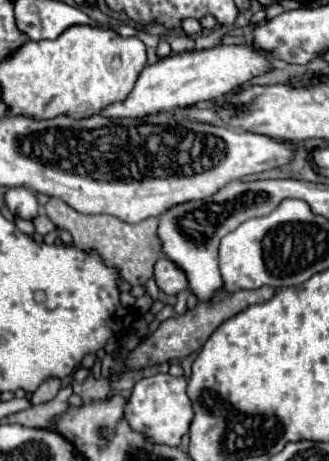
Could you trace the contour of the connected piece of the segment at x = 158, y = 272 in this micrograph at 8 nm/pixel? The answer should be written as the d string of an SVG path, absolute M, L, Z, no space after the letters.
M166 256L156 262L156 266L154 266L154 278L156 278L160 290L170 294L170 296L188 288L188 276L186 276L186 272L180 270Z

